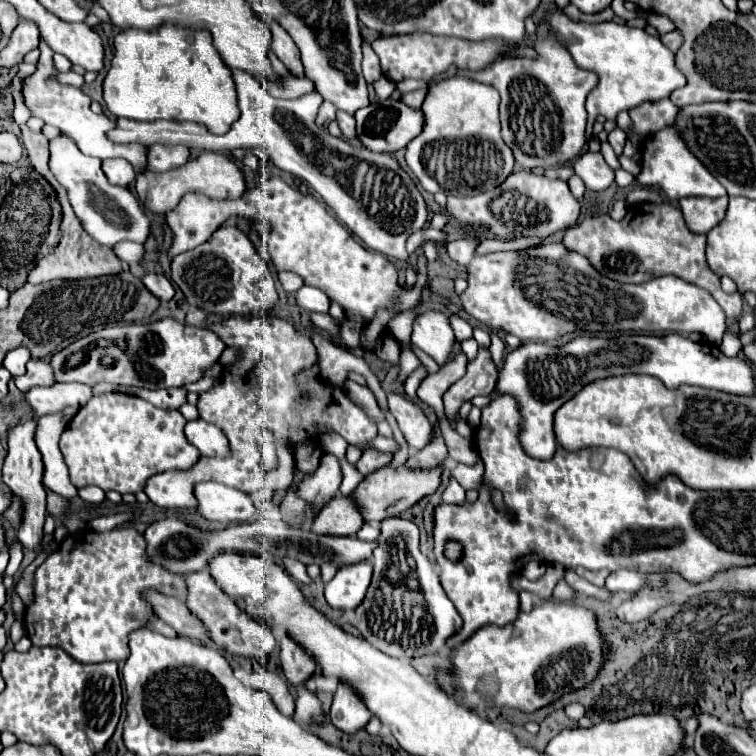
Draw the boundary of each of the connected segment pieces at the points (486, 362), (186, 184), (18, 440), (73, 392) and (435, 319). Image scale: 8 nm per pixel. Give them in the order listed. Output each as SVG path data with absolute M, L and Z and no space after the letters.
M480 348L476 360L468 364L466 376L460 378L454 386L450 386L448 392L444 394L446 416L456 418L464 400L472 400L478 394L482 394L482 396L492 394L496 388L496 380L498 380L498 372L494 372L490 352Z
M202 152L198 158L186 162L184 166L172 168L168 172L146 172L136 176L136 190L140 196L140 202L150 210L152 214L166 216L168 208L176 206L178 200L188 192L204 192L212 198L238 198L246 190L244 174L240 166L234 162L232 156L226 156L222 152Z
M36 420L18 424L10 430L8 434L8 456L4 460L4 484L12 490L16 498L22 500L22 524L18 530L18 540L26 548L38 548L42 550L42 534L44 534L44 516L46 516L46 492L42 488L42 472L44 472L44 462L42 454L36 448L34 442L34 430L36 430Z
M54 384L50 388L32 388L26 392L26 402L38 416L60 412L66 406L82 408L94 396L92 386L88 384Z
M426 312L416 318L412 344L432 356L438 366L444 366L450 360L454 342L454 330L444 312Z

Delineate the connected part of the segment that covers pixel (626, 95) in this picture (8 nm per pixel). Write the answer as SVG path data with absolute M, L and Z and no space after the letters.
M554 12L550 24L560 38L560 42L570 50L574 62L580 68L592 70L600 76L598 86L590 92L586 99L588 113L586 125L586 142L593 137L593 124L598 114L608 120L616 120L616 114L622 110L636 108L644 102L658 102L662 98L670 98L676 88L686 86L686 76L678 70L674 52L668 50L660 36L650 36L644 28L630 28L626 24L602 22L602 24L582 24L572 22L562 16L562 12Z

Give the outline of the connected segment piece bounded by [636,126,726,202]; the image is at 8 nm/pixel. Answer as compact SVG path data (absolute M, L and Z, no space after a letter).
M672 126L658 130L650 136L644 138L642 146L642 170L636 176L636 180L642 186L660 186L660 190L666 194L670 202L678 202L680 198L686 196L708 196L708 198L718 198L724 196L726 190L724 186L708 172L708 168L686 148L686 142L682 134Z

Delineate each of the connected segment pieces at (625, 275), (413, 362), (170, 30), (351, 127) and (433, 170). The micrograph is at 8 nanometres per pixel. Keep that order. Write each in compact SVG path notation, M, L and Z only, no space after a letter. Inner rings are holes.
M670 202L664 204L632 204L624 220L616 222L608 214L586 218L584 222L572 226L564 234L564 244L572 252L582 252L598 272L610 276L612 280L624 284L640 284L658 276L678 276L690 284L702 286L708 290L714 300L726 310L726 316L742 314L742 296L740 294L724 294L720 288L720 278L706 268L706 236L694 234L688 230L680 208ZM632 242L632 246L630 246Z
M402 348L400 349L400 374L398 374L398 380L400 382L406 382L406 378L418 370L422 366L422 362L412 354L411 350Z
M162 24L158 30L126 28L114 38L114 60L104 80L104 100L112 114L130 120L194 120L210 126L210 132L228 132L230 124L238 120L238 96L232 70L224 64L212 44L208 30L190 30L174 24Z
M338 110L338 114L336 114L336 122L338 122L338 126L340 126L340 130L342 130L342 136L346 138L346 140L356 140L356 120L352 118L352 116L346 116L346 112L342 112L342 110Z
M452 76L430 88L430 92L422 104L422 112L424 112L424 120L426 120L424 132L406 146L406 164L410 166L410 170L414 172L414 176L418 178L420 186L426 192L436 194L438 190L442 190L442 192L458 196L458 198L476 196L476 194L488 190L492 186L492 182L502 182L510 176L510 172L514 168L514 156L500 136L498 104L500 104L500 96L498 96L496 88L492 88L488 84L480 84L470 78L462 78L462 76Z

